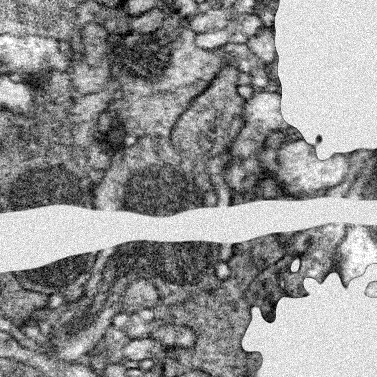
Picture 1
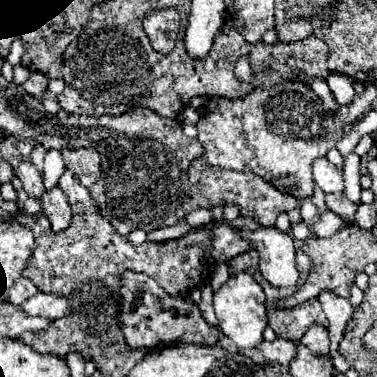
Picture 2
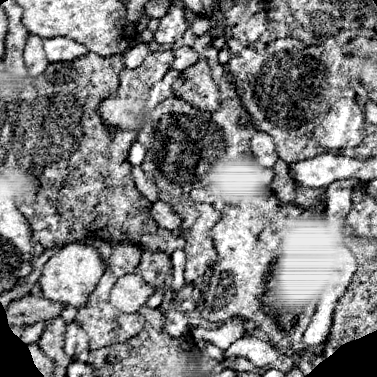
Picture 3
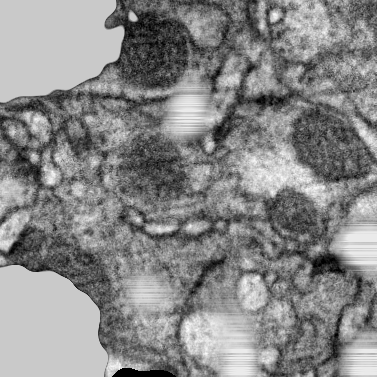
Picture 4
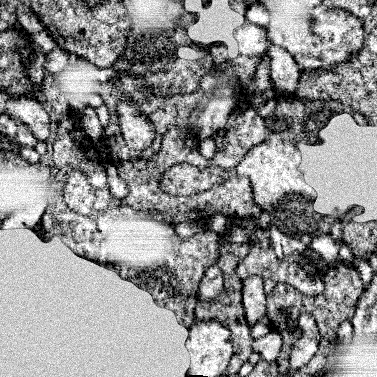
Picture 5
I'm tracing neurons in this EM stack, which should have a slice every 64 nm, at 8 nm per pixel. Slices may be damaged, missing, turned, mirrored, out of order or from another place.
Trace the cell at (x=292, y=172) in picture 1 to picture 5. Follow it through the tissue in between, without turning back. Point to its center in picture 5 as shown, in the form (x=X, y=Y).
(x=207, y=346)

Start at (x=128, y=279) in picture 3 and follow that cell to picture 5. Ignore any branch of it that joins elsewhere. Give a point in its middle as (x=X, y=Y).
(x=254, y=294)

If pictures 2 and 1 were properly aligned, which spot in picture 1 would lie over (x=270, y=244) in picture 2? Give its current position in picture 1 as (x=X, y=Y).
(x=264, y=114)

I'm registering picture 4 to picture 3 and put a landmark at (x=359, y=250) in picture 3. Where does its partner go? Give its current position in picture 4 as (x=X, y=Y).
(x=323, y=67)

